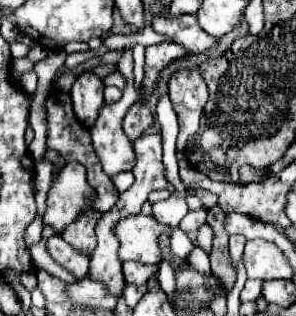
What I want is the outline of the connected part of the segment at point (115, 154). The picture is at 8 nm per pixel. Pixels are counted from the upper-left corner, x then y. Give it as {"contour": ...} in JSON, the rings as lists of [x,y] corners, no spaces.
{"contour":[[[126,49],[124,55],[122,55],[122,59],[120,59],[120,63],[118,63],[118,71],[120,71],[120,73],[126,77],[126,81],[128,81],[128,85],[126,85],[126,89],[124,89],[124,95],[122,95],[120,101],[110,103],[110,105],[104,105],[102,111],[100,111],[100,115],[98,115],[98,119],[96,119],[96,123],[94,123],[94,127],[90,129],[92,147],[94,147],[94,151],[96,151],[96,155],[98,155],[100,163],[102,163],[104,173],[110,175],[110,177],[112,177],[112,175],[118,175],[118,173],[122,173],[122,171],[132,169],[134,163],[136,163],[136,157],[134,157],[134,151],[132,151],[132,143],[130,143],[130,139],[124,135],[124,131],[122,131],[122,127],[120,127],[120,119],[126,115],[126,111],[128,111],[128,109],[136,103],[136,99],[138,99],[138,91],[134,89],[134,83],[132,83],[132,79],[134,79],[133,68],[133,50]]]}

